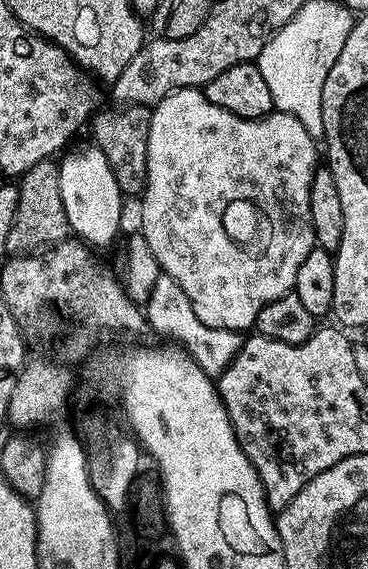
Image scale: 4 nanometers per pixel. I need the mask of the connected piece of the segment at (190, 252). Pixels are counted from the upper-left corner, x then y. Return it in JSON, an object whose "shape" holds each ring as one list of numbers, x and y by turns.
{"shape":[[197,88,171,92,152,112,147,184,139,198,139,233,146,238,162,274,171,276,187,292,187,300,203,324,252,331,259,312,296,287,299,264,315,249,309,193,313,171,319,165,318,143,295,116,274,112,265,118,240,118,211,104]]}

